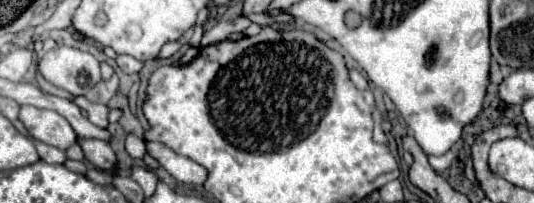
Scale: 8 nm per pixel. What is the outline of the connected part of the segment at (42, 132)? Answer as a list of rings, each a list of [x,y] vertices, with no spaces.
[[[24,105],[20,109],[20,121],[26,125],[26,129],[30,131],[30,135],[34,139],[38,139],[46,145],[58,147],[62,151],[66,151],[78,139],[72,125],[60,113],[54,113],[48,109]]]

